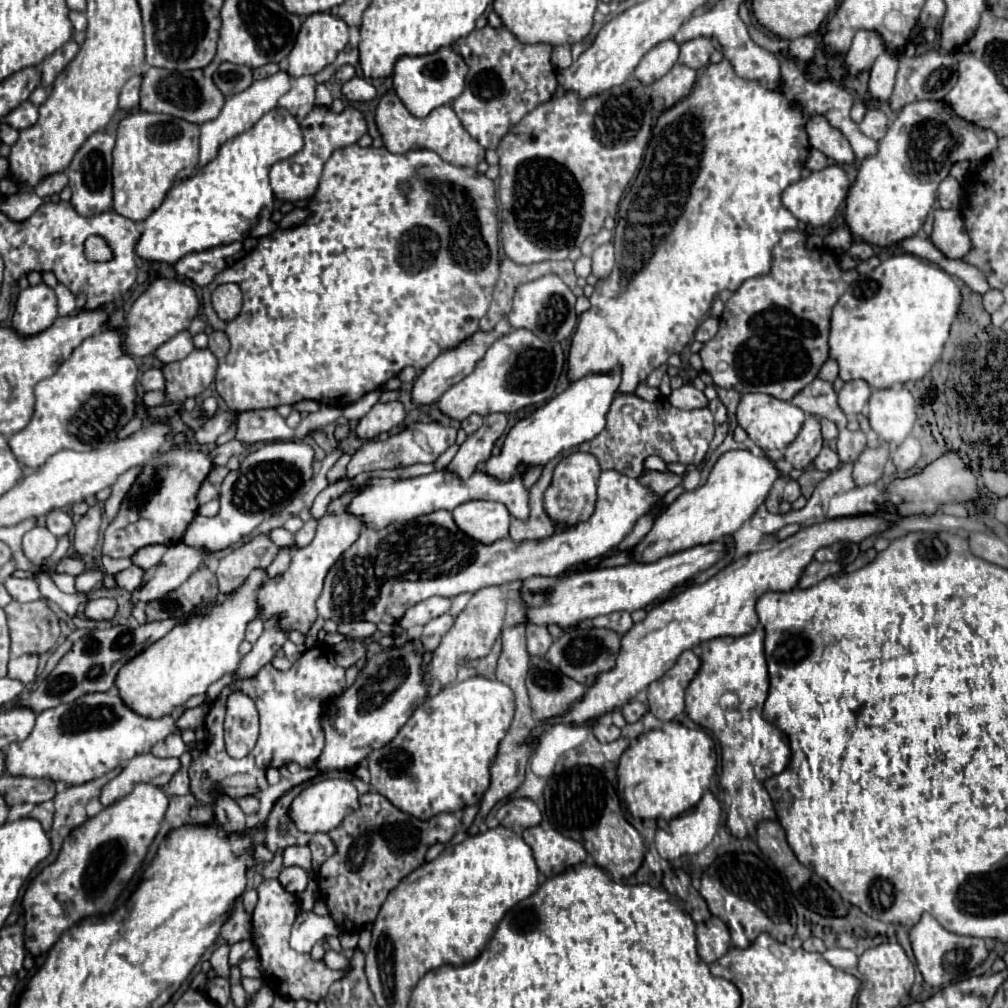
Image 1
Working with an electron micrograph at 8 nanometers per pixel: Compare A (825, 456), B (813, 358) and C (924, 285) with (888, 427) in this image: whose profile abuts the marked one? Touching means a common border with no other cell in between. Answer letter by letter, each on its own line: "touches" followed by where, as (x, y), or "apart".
A: apart
B: apart
C: touches (888, 387)

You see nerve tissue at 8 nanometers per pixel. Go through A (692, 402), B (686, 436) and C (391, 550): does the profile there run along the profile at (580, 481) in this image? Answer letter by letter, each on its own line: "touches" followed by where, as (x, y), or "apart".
A: apart
B: touches (592, 456)
C: touches (594, 509)

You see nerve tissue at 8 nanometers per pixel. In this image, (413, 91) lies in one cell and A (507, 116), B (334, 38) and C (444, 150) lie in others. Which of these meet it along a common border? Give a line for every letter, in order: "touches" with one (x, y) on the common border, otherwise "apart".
A: touches (466, 73)
B: apart
C: touches (408, 109)

